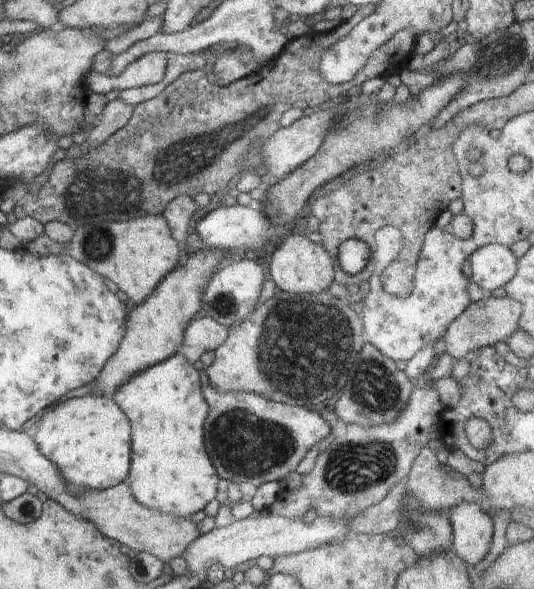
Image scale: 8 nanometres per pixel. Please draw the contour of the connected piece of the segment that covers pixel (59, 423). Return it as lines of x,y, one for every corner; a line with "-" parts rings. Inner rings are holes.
112,395
73,397
52,405
38,420
34,443
58,467
72,495
82,489
105,490
127,479
131,465
131,425

